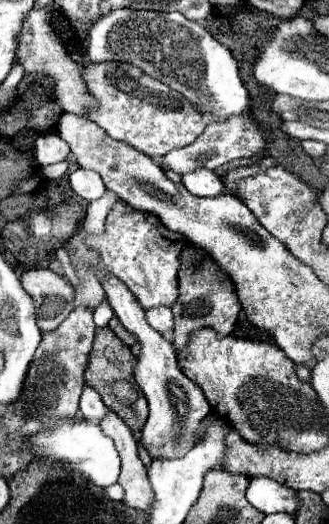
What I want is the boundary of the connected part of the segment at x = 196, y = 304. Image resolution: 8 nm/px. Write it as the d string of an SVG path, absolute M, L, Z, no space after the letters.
M194 246L188 248L184 252L182 258L182 268L180 268L180 296L172 306L172 314L174 314L174 350L178 358L186 356L186 344L190 340L188 334L200 330L200 328L212 328L216 330L220 336L228 336L238 320L240 314L240 300L234 294L234 288L228 286L228 282L220 282L214 266L212 266L212 258L202 252L202 248Z

